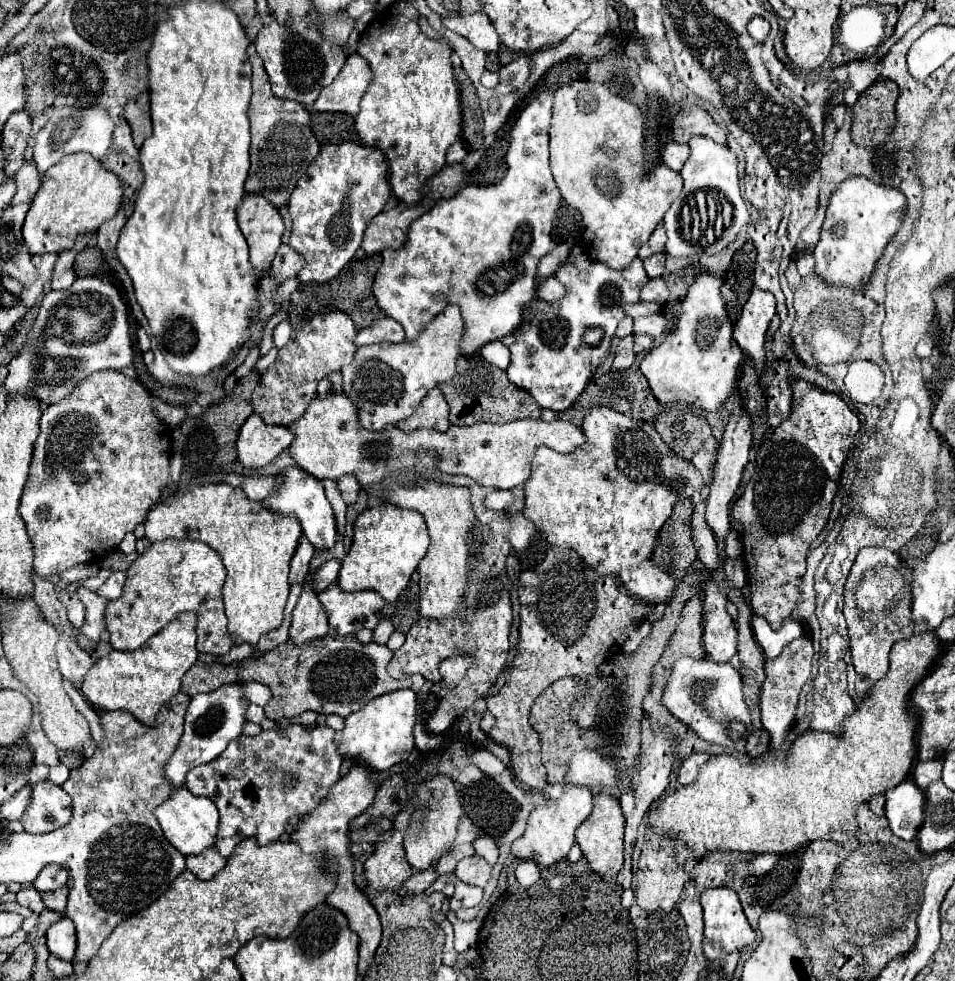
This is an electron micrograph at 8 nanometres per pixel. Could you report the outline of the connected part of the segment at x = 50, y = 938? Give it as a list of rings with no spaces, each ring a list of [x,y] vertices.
[[[62,918],[58,922],[54,922],[48,932],[46,932],[46,946],[50,950],[52,956],[60,958],[60,960],[72,960],[74,950],[76,950],[76,930],[74,924],[70,922],[70,918]]]

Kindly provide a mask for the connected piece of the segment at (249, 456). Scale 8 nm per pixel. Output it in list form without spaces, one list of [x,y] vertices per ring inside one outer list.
[[[252,414],[240,428],[240,436],[236,440],[238,460],[250,470],[262,468],[286,450],[292,438],[294,434],[286,426],[266,424],[258,414]]]

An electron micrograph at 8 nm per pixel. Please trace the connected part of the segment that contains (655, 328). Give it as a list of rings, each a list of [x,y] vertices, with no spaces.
[[[654,314],[654,316],[644,316],[634,320],[634,334],[648,334],[652,338],[658,338],[664,334],[668,326],[668,320],[664,314]]]

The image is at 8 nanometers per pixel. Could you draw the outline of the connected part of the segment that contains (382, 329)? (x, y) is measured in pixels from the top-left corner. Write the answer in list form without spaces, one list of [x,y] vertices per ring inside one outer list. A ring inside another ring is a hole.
[[[382,318],[374,322],[372,326],[364,328],[356,336],[356,346],[366,346],[366,344],[376,344],[376,342],[404,342],[406,334],[404,328],[394,320],[394,318]]]

